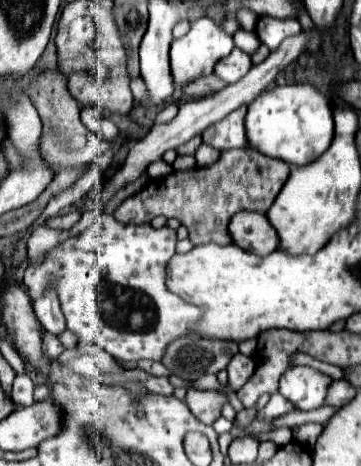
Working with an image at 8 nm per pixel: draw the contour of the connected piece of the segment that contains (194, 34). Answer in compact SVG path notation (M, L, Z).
M199 18L191 24L189 32L183 38L173 40L171 44L171 72L175 76L175 86L183 86L195 78L207 76L213 72L213 66L219 58L231 54L231 50L235 48L233 44L233 36L227 34L223 28L219 28L211 18Z

